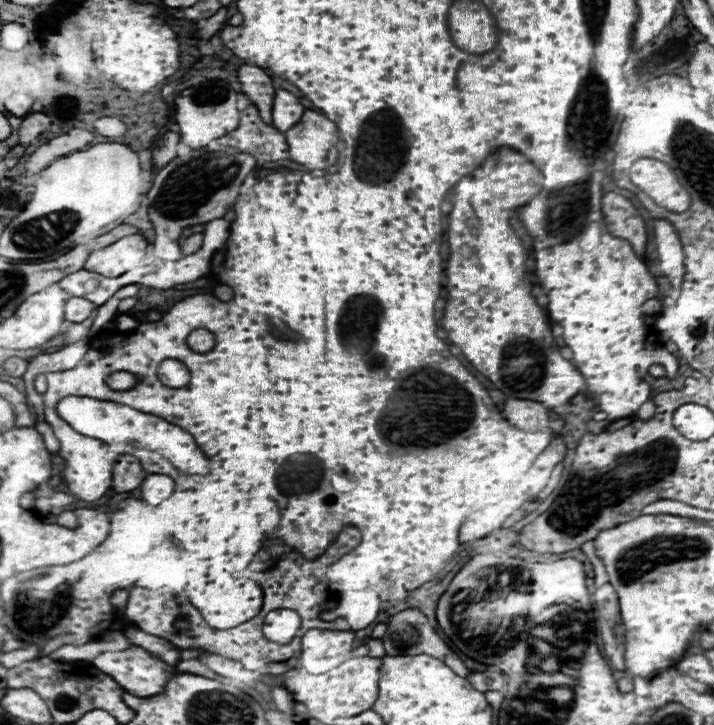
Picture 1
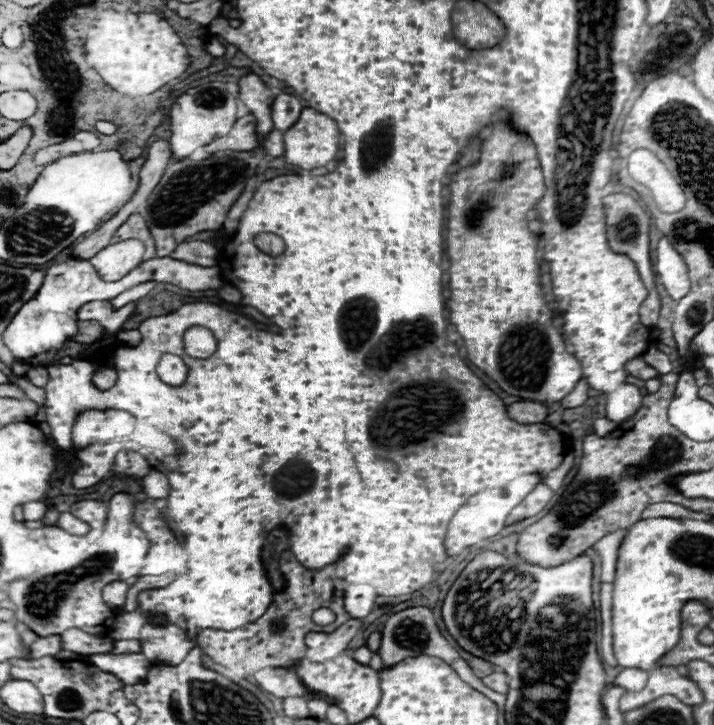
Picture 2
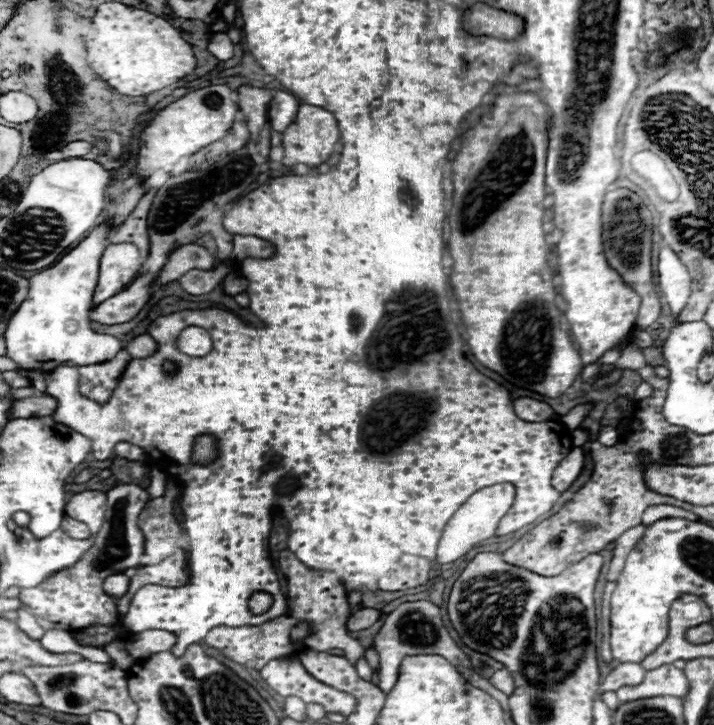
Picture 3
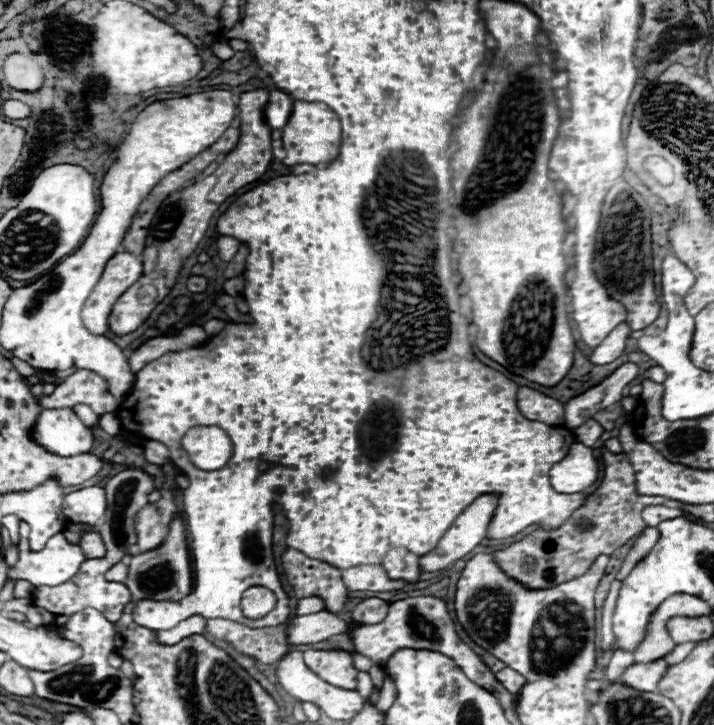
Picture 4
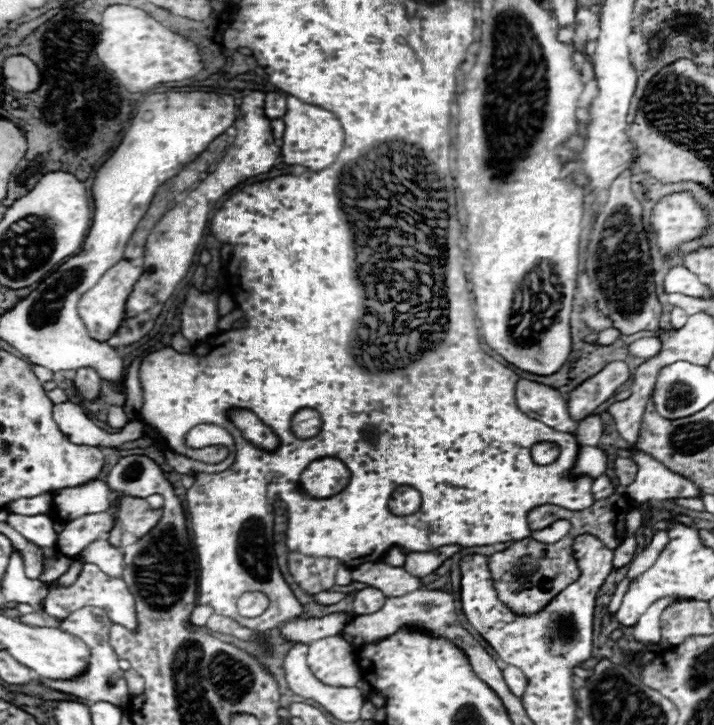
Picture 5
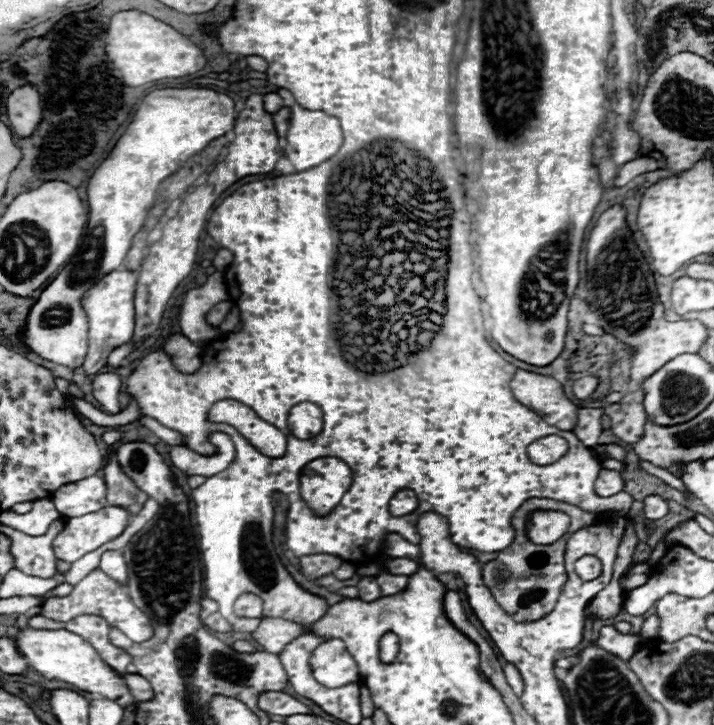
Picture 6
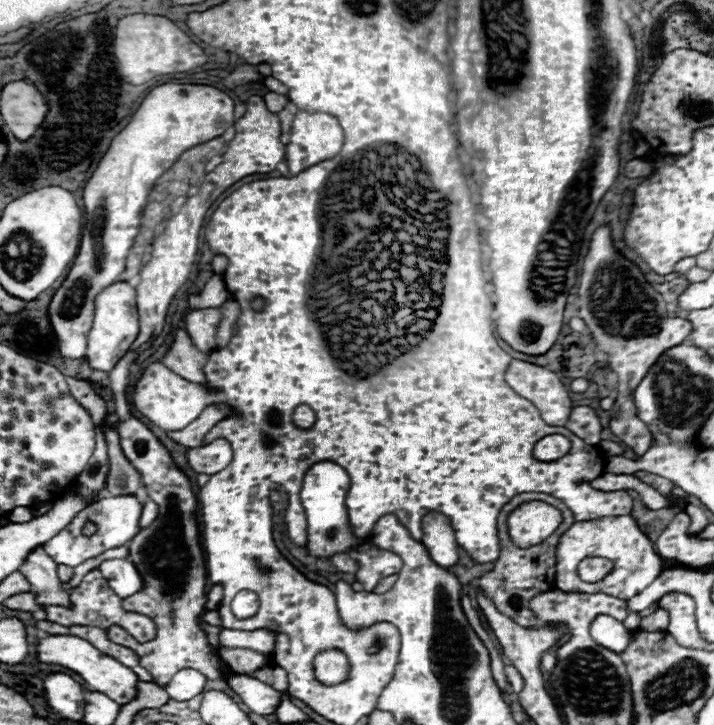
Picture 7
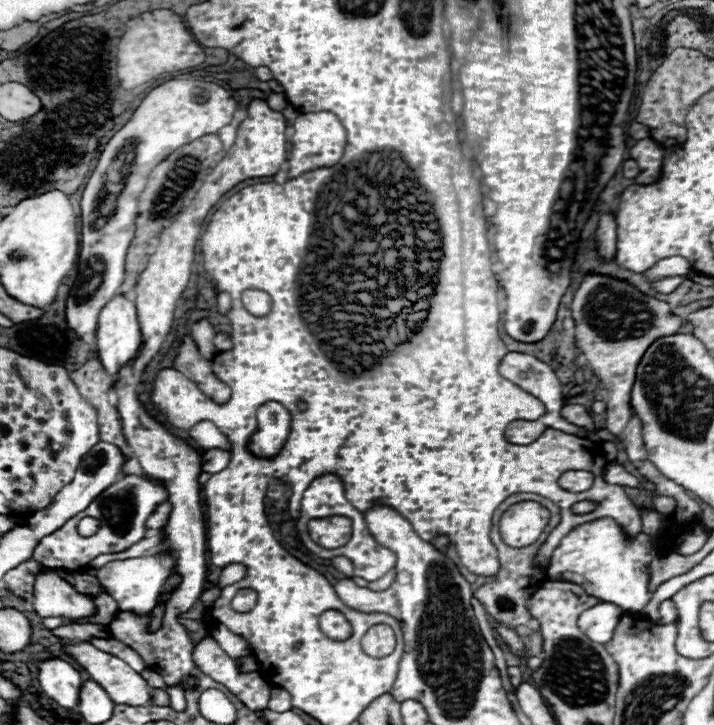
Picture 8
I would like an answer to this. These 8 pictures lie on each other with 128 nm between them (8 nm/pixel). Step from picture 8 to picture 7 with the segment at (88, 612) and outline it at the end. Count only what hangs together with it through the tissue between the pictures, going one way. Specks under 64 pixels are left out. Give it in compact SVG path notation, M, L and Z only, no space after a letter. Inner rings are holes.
M38 546L28 562L20 568L22 574L26 574L32 592L36 594L36 602L38 608L48 608L48 606L64 606L70 608L70 592L66 592L62 588L62 582L56 574L56 562L52 562L52 558L48 558L44 554L44 548Z

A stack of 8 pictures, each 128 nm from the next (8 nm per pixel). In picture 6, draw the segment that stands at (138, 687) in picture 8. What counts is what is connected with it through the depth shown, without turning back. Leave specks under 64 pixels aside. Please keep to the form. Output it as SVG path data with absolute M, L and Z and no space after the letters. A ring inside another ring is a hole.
M26 628L16 638L18 650L28 658L28 666L32 666L38 674L46 676L48 680L62 680L72 684L78 690L100 694L104 698L110 698L118 702L122 708L132 704L132 694L126 686L124 676L120 676L116 670L112 670L106 662L102 662L100 654L80 636L68 632L68 630L34 630Z

